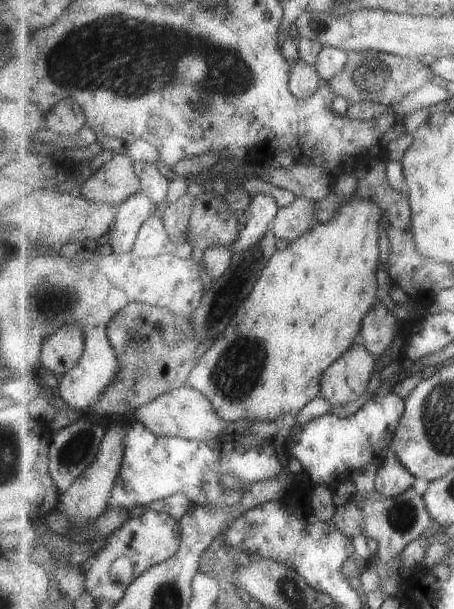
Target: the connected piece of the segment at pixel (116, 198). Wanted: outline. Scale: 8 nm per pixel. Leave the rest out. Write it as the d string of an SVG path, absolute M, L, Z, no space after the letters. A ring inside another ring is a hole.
M116 154L110 158L99 170L93 172L82 187L82 195L93 202L104 202L120 207L129 197L140 191L140 177L134 173L133 159L127 154Z

